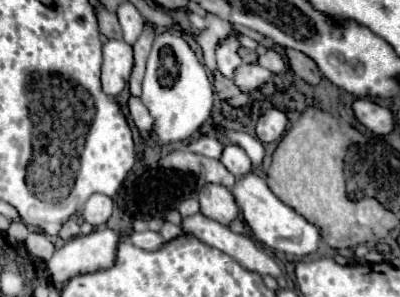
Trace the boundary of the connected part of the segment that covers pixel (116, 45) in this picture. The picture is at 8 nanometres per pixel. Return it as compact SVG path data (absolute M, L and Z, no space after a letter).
M107 41L103 47L103 67L101 67L101 87L107 95L119 95L129 81L133 67L133 47L125 41Z

